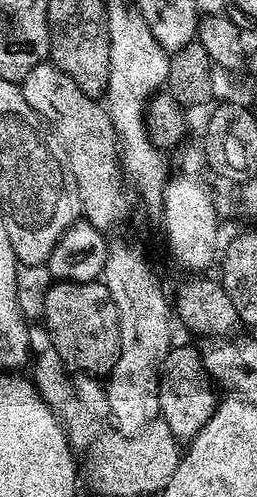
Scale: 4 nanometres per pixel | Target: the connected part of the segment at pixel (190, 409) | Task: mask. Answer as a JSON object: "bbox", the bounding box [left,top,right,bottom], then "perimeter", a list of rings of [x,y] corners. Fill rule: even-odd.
{"bbox":[158,345,220,440],"perimeter":[[[171,345],[160,367],[158,409],[179,440],[194,438],[200,432],[200,428],[208,424],[220,401],[219,395],[214,395],[214,390],[216,391],[216,386],[204,368],[201,349],[197,345]]]}

